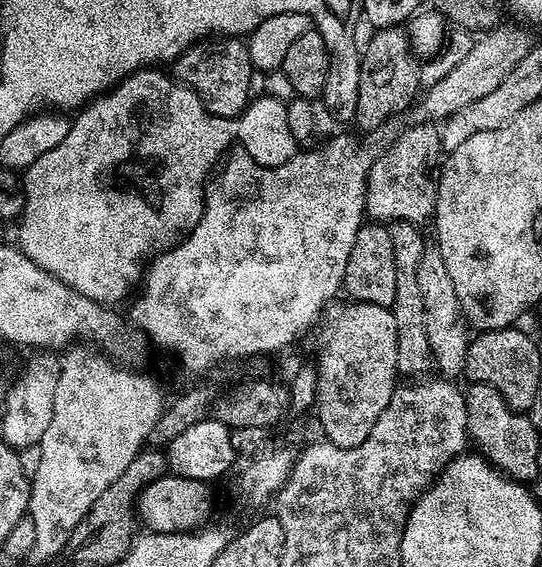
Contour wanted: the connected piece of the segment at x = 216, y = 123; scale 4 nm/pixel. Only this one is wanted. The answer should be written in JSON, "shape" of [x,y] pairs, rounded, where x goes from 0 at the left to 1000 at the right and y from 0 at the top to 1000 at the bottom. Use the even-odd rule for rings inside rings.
{"shape":[[[304,123],[247,125],[234,139],[223,139],[214,152],[188,162],[181,173],[168,175],[135,205],[118,249],[111,249],[111,256],[103,256],[103,263],[94,263],[90,270],[77,272],[70,282],[59,284],[59,291],[50,295],[39,310],[48,353],[39,388],[31,395],[31,400],[35,399],[31,434],[59,462],[74,467],[74,474],[81,474],[90,485],[100,485],[111,496],[118,496],[118,503],[125,503],[140,517],[190,538],[218,538],[210,534],[221,533],[240,511],[245,515],[260,501],[266,490],[266,466],[271,459],[297,444],[314,441],[323,429],[349,414],[352,404],[363,397],[380,367],[384,317],[397,296],[404,293],[411,275],[426,265],[428,254],[434,250],[434,247],[430,249],[432,238],[439,245],[435,247],[437,254],[448,259],[467,282],[489,295],[515,295],[528,289],[554,263],[554,256],[533,229],[526,180],[487,164],[470,169],[434,212],[415,210],[384,194],[354,155],[328,145],[319,131],[306,127],[304,132],[299,125]]]}

